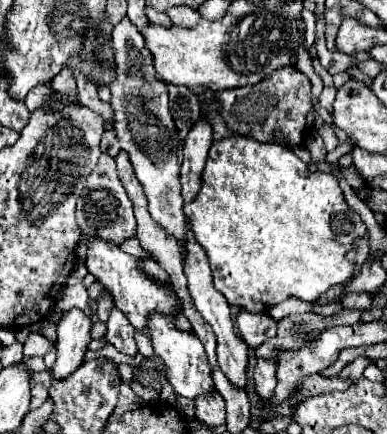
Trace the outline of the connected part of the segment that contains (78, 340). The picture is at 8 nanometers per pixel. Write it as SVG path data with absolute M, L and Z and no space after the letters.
M74 307L64 313L62 321L58 323L58 357L52 367L52 375L56 379L66 379L82 365L84 353L92 341L90 329L92 319L82 309Z

